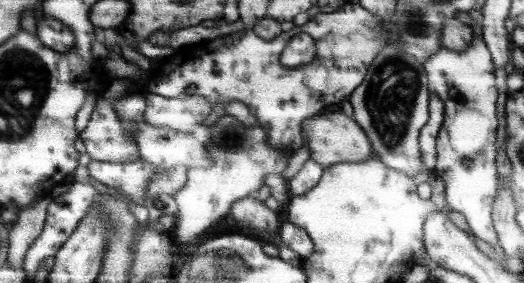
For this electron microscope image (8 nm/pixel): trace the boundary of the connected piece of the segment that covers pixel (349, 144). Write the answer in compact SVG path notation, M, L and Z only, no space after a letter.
M335 108L335 111L317 112L314 117L308 118L302 123L303 136L307 137L310 151L310 158L321 164L323 169L338 163L359 163L369 162L373 155L373 144L370 142L369 136L361 125L357 125L357 121L349 119Z

